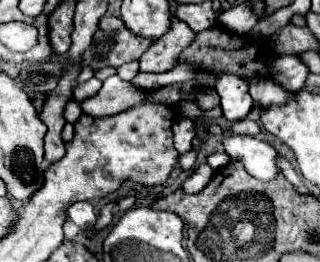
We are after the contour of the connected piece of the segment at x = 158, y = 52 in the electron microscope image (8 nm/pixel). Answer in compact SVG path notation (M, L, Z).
M171 17L169 31L163 37L159 37L147 53L143 53L143 57L139 59L139 69L155 71L155 73L173 69L181 49L187 47L193 41L193 37L195 37L195 33L191 31L191 27L187 23L183 23L177 17Z

